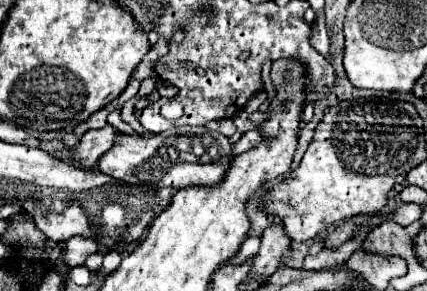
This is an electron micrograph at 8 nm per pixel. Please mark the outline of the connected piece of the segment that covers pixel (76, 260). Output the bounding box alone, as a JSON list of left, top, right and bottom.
[62,237,98,269]

